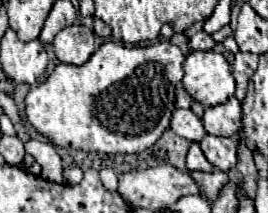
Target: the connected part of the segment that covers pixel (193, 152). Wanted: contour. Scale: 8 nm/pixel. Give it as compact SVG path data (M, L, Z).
M194 142L194 144L190 146L190 150L188 150L186 166L188 166L188 170L202 170L202 172L212 172L212 170L214 170L214 166L206 160L200 144L196 144L196 142Z

